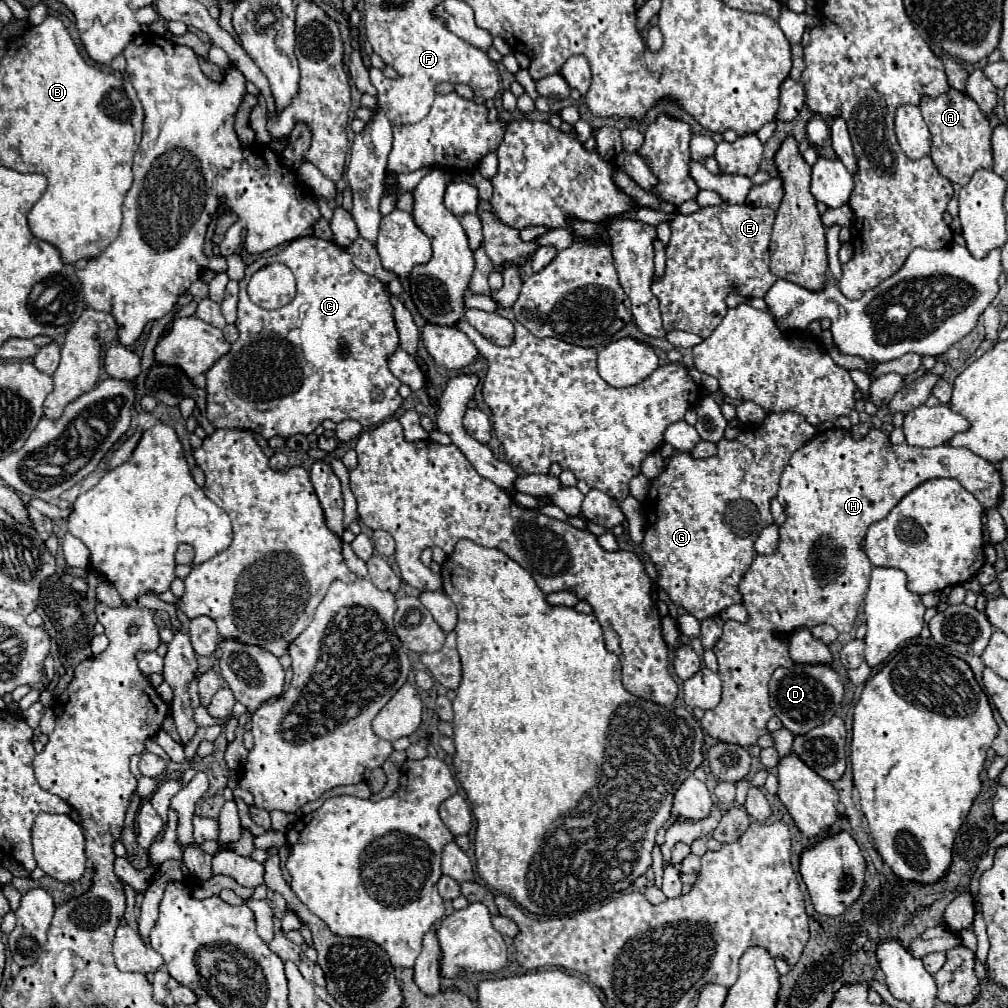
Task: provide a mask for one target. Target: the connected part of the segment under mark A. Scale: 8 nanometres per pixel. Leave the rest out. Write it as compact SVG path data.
M950 87L944 95L932 99L930 95L922 95L920 113L932 133L932 149L930 157L936 163L940 175L956 185L966 185L972 173L980 167L992 167L992 127L988 119L982 115L978 105L962 91Z

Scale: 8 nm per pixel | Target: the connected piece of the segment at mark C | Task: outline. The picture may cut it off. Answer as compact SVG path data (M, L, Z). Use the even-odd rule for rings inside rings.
M302 237L288 243L286 249L270 257L260 257L248 265L246 277L240 281L236 327L240 333L238 341L232 343L230 351L220 357L216 365L206 373L206 413L214 427L246 431L252 429L264 439L276 435L286 439L296 433L312 433L324 419L334 423L352 419L362 427L372 427L392 417L402 405L402 397L398 393L402 381L394 377L386 365L386 355L394 353L400 345L386 285L354 267L350 255L332 241ZM270 263L284 263L292 269L294 277L300 277L300 291L292 303L274 311L260 309L248 299L246 293L250 277ZM342 343L348 347L346 357L340 357L338 353Z

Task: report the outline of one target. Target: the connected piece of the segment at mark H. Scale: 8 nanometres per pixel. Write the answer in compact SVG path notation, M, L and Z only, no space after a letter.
M832 427L826 431L818 431L804 447L800 447L790 457L780 477L780 491L776 497L786 511L786 521L780 525L780 545L772 555L754 557L738 587L738 591L742 593L742 605L748 611L748 619L744 623L726 621L724 631L712 649L718 657L722 701L714 709L706 711L700 721L702 729L712 739L734 743L740 747L750 747L756 745L758 737L768 733L766 723L774 715L768 703L768 681L774 669L794 665L788 653L788 637L802 627L812 629L820 623L828 623L836 631L844 633L848 633L854 627L856 613L866 597L872 571L872 563L862 549L868 527L872 523L882 521L890 513L890 509L914 487L936 477L952 477L960 481L960 485L966 491L972 491L972 495L976 495L978 503L984 509L998 507L1000 503L1004 485L998 469L992 463L968 451L966 447L952 447L948 443L932 449L910 447L908 443L894 445L890 443L888 435L880 429L872 429L866 437L854 441L850 431Z

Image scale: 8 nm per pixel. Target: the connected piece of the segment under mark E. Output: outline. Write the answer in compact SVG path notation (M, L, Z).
M720 203L716 207L702 207L694 215L676 215L668 223L672 229L672 237L666 247L666 275L662 281L654 279L652 283L652 293L660 301L662 321L666 331L682 329L682 331L708 337L726 315L728 307L724 299L728 293L740 293L744 297L764 297L768 293L772 283L778 281L778 277L772 275L768 269L770 233L772 233L774 215L776 213L766 207Z

